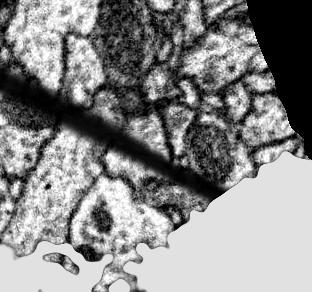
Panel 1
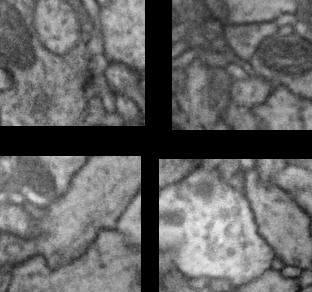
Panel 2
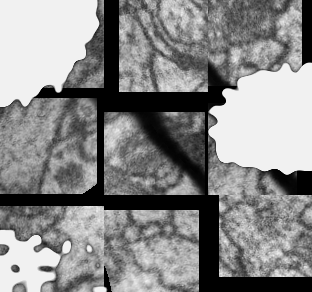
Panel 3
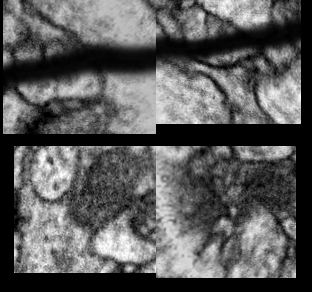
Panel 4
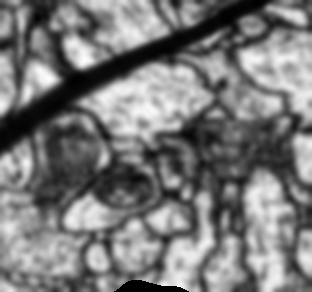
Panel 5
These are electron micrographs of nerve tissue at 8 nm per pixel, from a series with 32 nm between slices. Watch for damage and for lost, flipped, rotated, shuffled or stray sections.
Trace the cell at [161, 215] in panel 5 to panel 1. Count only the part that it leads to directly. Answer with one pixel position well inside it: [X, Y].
[236, 99]

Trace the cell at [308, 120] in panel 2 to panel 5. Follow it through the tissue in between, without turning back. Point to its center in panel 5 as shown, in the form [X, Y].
[97, 257]

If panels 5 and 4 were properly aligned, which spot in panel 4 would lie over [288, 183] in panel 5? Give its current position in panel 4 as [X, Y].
[281, 217]

